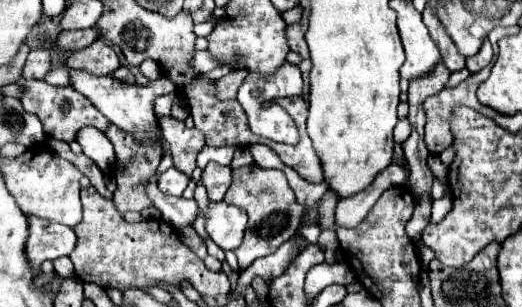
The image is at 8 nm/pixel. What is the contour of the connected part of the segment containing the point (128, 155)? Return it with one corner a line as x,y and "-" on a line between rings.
110,125
106,131
106,137
112,141
116,149
116,163
114,163
114,175
118,181
118,189
114,193
114,205
120,213
126,211
142,211
150,207
150,199
146,195
146,181
156,173
156,167
162,159
162,145
142,145
138,139
134,139
130,133
118,129
116,125

